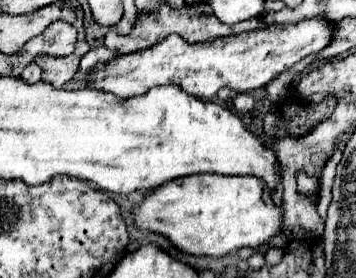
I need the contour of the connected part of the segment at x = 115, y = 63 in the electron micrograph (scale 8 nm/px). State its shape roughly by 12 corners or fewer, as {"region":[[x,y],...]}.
{"region":[[323,16],[99,64],[119,98],[175,80],[201,100],[263,88],[331,44]]}

